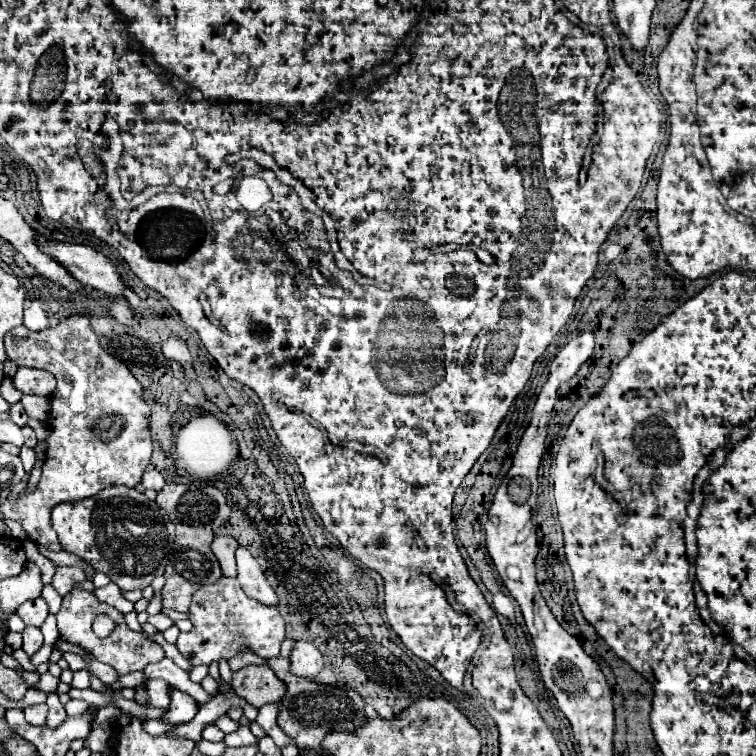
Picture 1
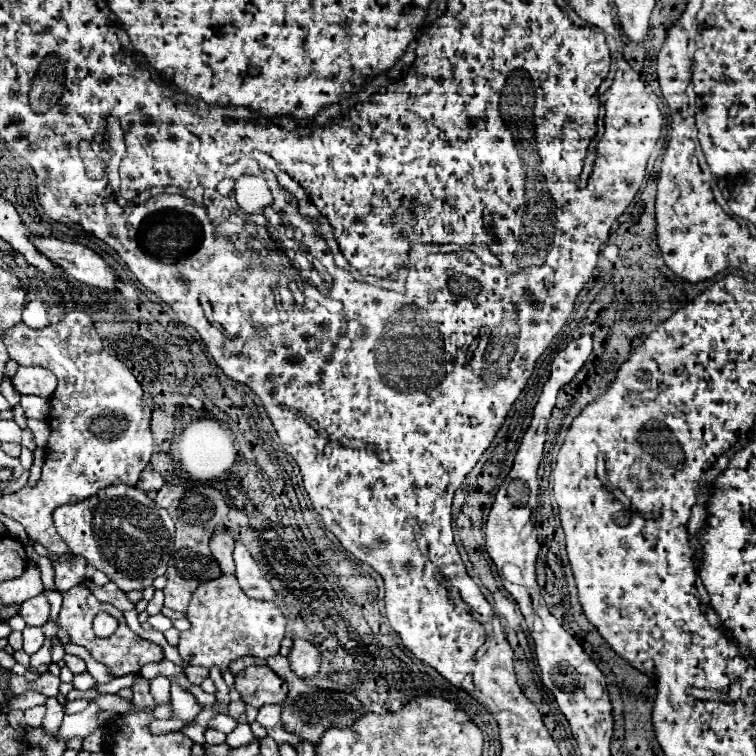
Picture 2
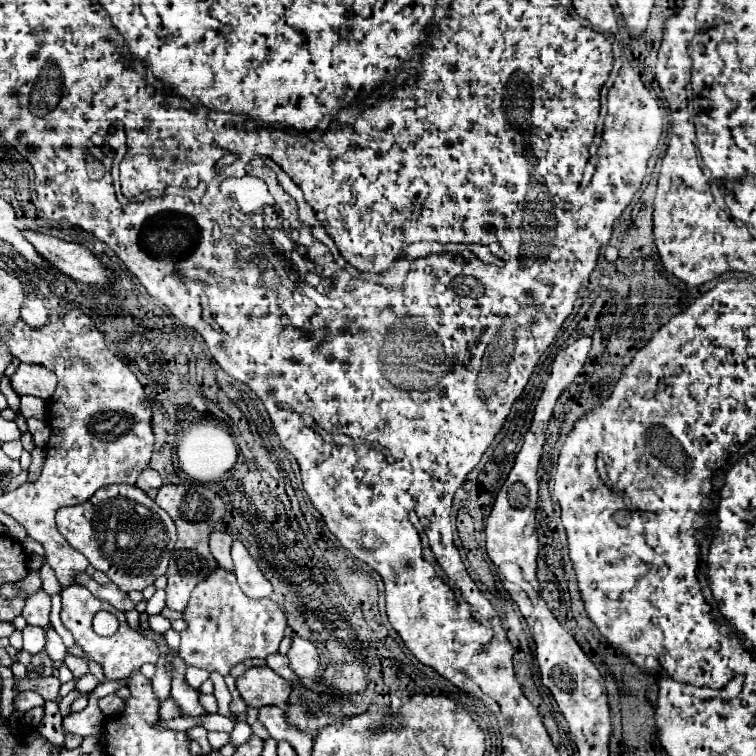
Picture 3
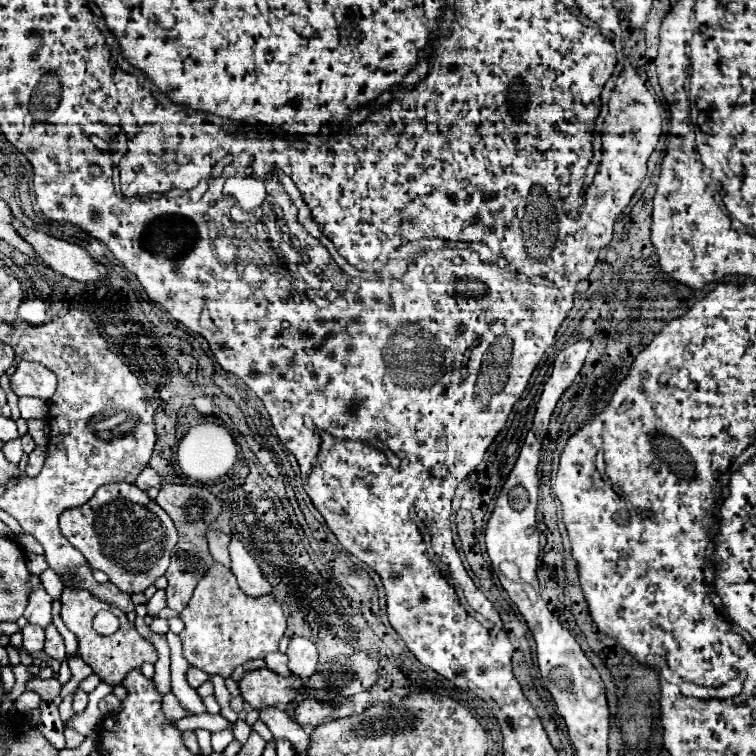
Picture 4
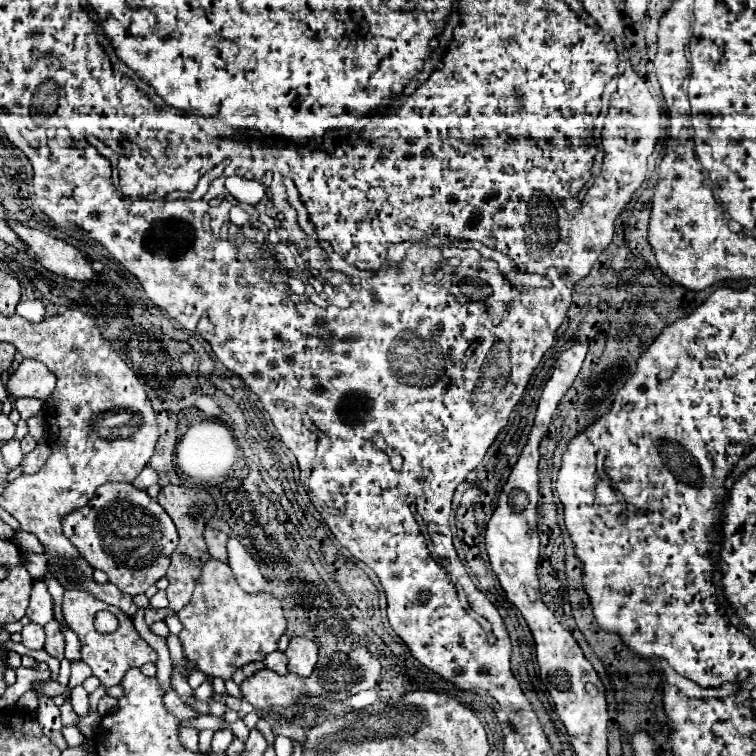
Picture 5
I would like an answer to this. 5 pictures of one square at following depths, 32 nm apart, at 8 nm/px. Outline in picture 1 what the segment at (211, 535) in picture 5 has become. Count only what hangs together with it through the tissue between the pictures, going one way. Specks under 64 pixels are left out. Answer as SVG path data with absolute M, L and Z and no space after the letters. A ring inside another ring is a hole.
M216 536L212 542L212 552L222 566L224 576L236 578L236 548L238 542L230 536Z

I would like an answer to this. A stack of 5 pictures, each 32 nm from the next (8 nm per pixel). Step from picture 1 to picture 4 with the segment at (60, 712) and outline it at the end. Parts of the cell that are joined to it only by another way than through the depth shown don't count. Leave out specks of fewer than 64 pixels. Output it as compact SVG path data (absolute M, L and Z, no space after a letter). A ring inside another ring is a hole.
M42 702L40 710L42 710L42 716L40 716L42 720L38 722L38 730L46 736L46 740L52 746L62 750L66 744L64 744L64 724L60 720L58 706L54 702Z

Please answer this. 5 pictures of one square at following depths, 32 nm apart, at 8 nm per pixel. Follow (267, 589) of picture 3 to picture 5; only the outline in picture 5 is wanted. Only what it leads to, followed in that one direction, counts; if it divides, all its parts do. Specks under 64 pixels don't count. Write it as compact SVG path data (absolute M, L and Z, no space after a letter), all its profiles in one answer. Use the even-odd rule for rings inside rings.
M236 538L228 540L228 558L230 558L228 564L244 592L256 594L256 592L268 590L268 582L260 574L258 564L254 562L254 558L244 550L244 546Z

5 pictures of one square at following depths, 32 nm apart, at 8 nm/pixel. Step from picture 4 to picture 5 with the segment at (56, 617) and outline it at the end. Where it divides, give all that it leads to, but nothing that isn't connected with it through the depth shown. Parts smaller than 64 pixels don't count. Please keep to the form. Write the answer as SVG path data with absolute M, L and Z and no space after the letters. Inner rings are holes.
M60 624L60 630L66 638L66 658L68 660L80 660L80 640L78 640L78 636L72 630L64 628L62 624Z

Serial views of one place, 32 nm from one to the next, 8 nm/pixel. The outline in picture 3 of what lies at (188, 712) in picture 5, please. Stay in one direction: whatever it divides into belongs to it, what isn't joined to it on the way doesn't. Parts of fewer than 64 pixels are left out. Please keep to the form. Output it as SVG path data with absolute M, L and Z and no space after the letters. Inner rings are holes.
M168 698L164 704L160 704L160 708L158 708L158 716L160 716L160 718L164 718L164 720L180 716L180 714L178 714L178 708L176 708L176 704L174 704L174 700L172 700L172 698Z

